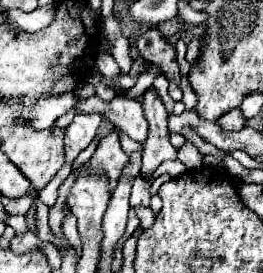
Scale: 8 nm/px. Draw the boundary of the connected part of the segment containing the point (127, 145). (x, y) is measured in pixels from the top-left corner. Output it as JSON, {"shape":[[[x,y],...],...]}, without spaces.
{"shape":[[[114,127],[114,129],[119,133],[120,137],[120,143],[122,146],[122,149],[125,151],[125,153],[130,157],[135,151],[139,151],[143,149],[143,145],[139,142],[135,142],[131,138],[127,137],[125,133],[123,133],[120,129],[117,129],[117,127]]]}

